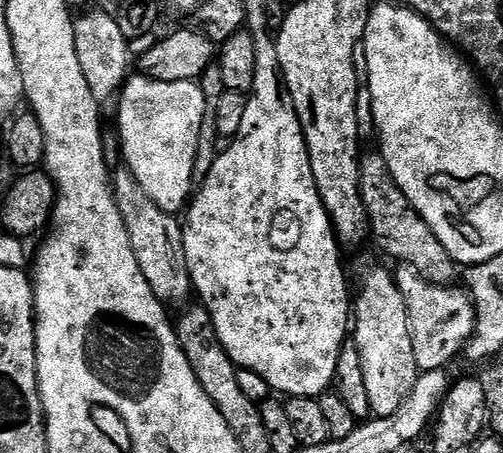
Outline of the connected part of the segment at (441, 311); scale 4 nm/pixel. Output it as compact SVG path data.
M409 269L394 271L395 285L405 300L407 323L411 325L413 356L420 371L450 367L455 357L464 353L467 341L475 336L475 307L462 289L429 284Z

